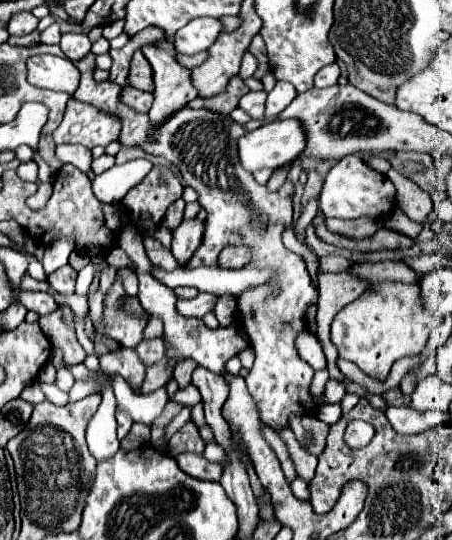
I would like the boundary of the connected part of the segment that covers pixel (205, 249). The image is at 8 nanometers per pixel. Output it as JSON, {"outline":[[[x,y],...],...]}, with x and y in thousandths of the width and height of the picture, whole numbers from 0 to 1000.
{"outline":[[[192,100],[184,111],[166,115],[166,122],[179,133],[170,185],[197,189],[228,207],[259,207],[272,226],[263,252],[263,263],[272,263],[272,270],[308,270],[325,285],[369,293],[400,315],[405,333],[440,356],[440,378],[462,393],[462,400],[454,407],[449,452],[427,470],[414,496],[480,493],[485,467],[498,456],[524,452],[551,456],[560,463],[555,493],[613,496],[613,519],[604,519],[604,526],[617,526],[617,548],[600,548],[600,530],[586,530],[533,544],[524,559],[524,581],[529,589],[538,589],[529,593],[529,600],[538,600],[542,615],[551,619],[555,644],[564,648],[564,674],[542,707],[551,726],[564,733],[577,778],[608,800],[635,793],[644,770],[697,770],[701,752],[684,726],[697,689],[679,670],[662,663],[653,648],[653,622],[675,611],[675,570],[701,559],[706,541],[688,530],[688,515],[670,478],[639,467],[622,448],[622,430],[631,426],[635,411],[644,415],[648,400],[648,341],[631,333],[631,341],[613,356],[600,356],[591,344],[569,341],[546,315],[538,315],[524,285],[524,259],[546,241],[511,215],[476,211],[467,204],[400,200],[361,230],[338,237],[325,211],[308,211],[263,185],[263,174],[272,167],[263,156],[206,148],[206,100]]]}

